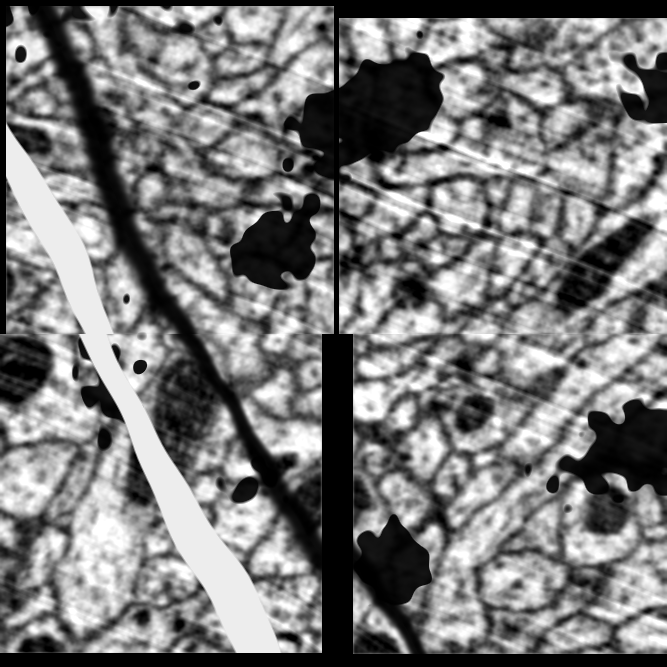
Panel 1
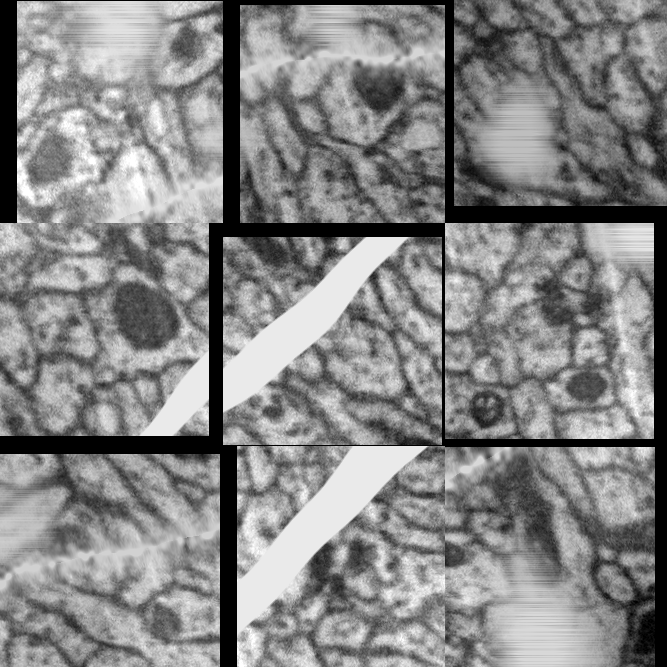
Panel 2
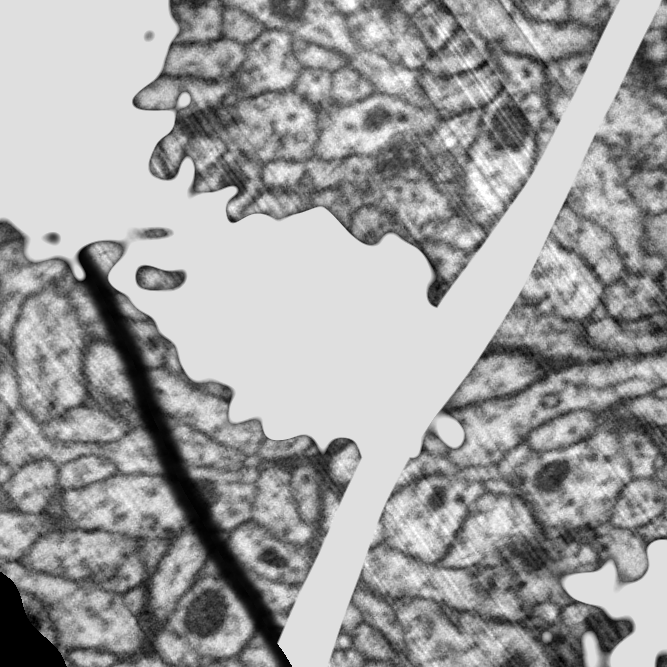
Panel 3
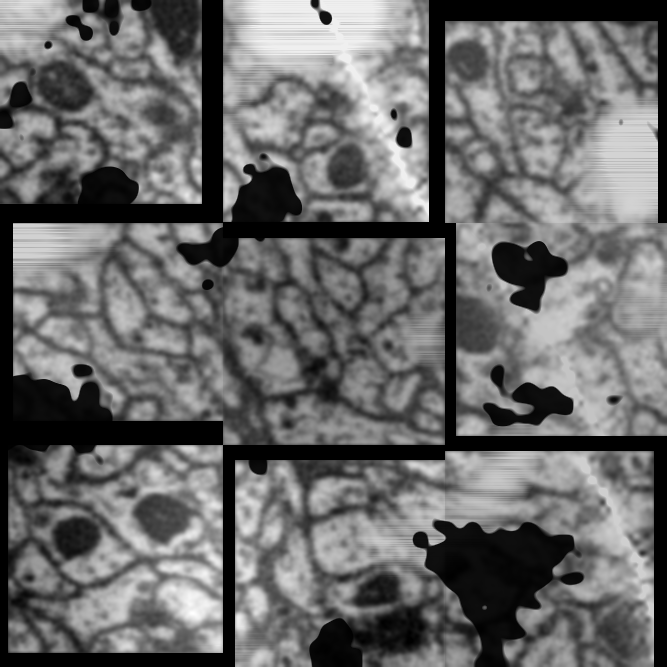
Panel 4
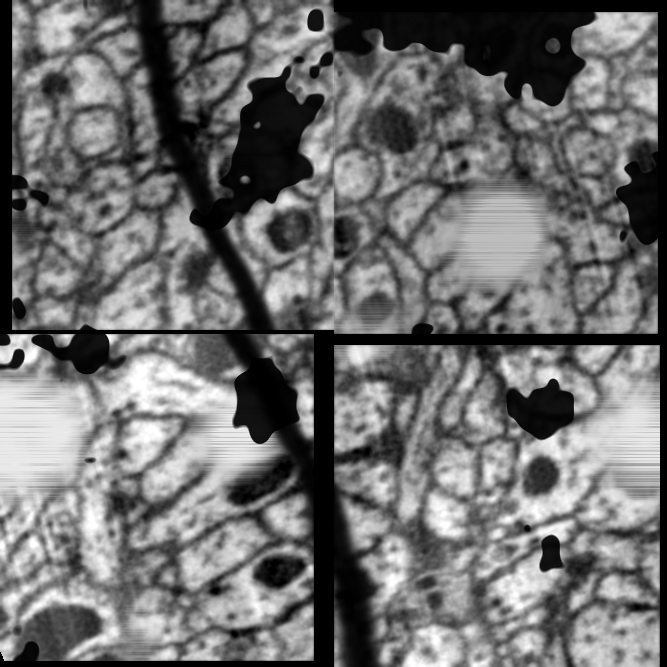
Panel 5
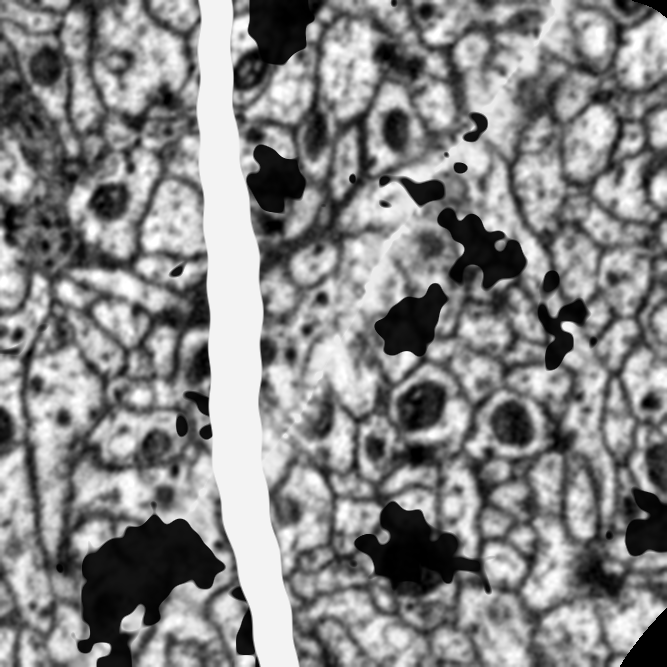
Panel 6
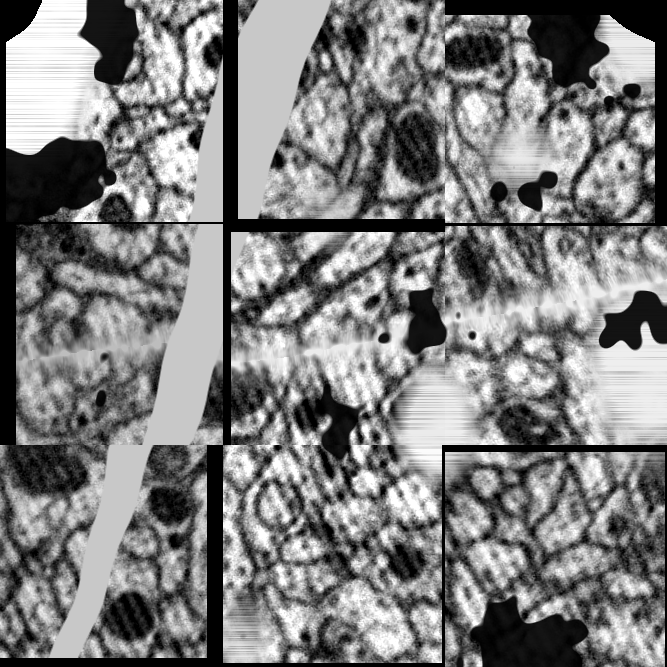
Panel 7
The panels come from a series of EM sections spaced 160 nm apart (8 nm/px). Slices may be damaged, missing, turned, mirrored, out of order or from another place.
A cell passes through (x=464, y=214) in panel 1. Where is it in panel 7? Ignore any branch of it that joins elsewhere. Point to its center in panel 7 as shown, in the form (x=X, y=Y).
(x=411, y=500)

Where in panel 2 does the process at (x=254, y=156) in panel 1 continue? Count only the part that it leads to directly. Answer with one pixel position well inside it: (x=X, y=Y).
(x=485, y=413)

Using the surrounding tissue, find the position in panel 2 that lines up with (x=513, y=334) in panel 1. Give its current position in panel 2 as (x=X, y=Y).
(x=404, y=382)

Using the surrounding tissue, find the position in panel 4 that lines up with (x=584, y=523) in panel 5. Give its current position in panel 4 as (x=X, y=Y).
(x=135, y=573)

